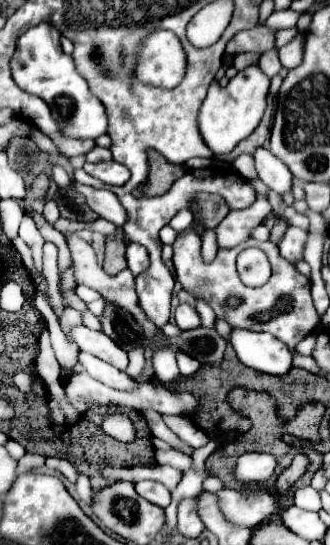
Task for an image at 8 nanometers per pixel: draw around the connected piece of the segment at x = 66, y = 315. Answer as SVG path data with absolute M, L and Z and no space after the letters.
M65 308L60 319L60 326L68 340L73 341L70 330L73 326L79 324L82 324L81 314L74 309Z

